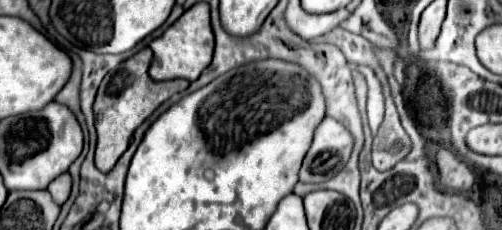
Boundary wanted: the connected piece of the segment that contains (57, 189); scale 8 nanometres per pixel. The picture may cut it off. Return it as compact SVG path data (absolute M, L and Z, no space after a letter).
M62 174L62 176L58 176L46 190L50 192L52 200L62 206L62 204L68 200L68 196L70 196L70 186L72 186L70 174Z

